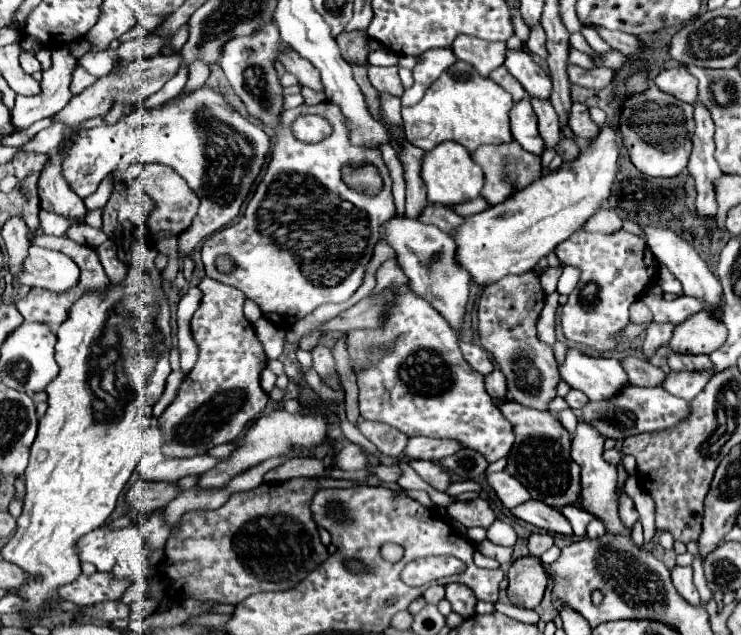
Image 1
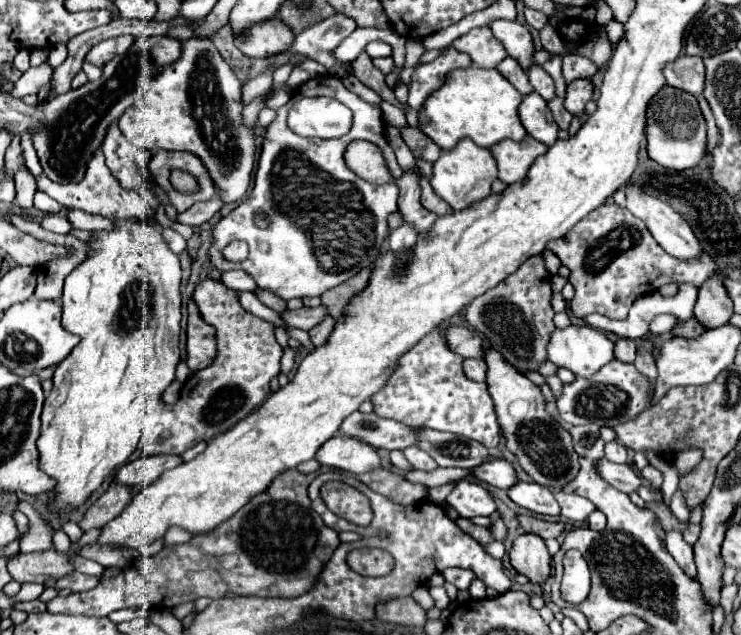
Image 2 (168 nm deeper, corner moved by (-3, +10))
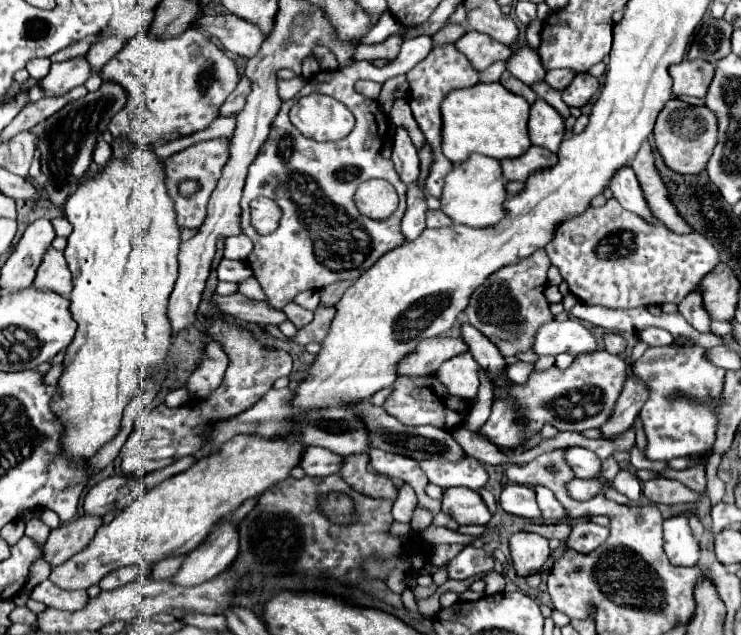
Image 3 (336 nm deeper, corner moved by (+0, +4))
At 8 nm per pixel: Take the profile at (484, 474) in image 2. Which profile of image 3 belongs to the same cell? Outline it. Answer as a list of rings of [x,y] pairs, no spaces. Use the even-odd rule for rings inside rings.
[[[464,456],[460,460],[420,460],[420,468],[428,476],[428,480],[440,488],[464,486],[470,490],[480,490],[488,482],[488,474],[484,466],[472,458]]]

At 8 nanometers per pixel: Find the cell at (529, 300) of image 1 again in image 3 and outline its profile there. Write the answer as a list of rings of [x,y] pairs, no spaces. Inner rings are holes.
[[[536,250],[536,254],[530,254],[516,266],[504,266],[504,270],[496,270],[496,274],[492,274],[484,286],[478,286],[472,292],[464,314],[472,326],[476,326],[498,346],[502,356],[514,356],[520,350],[530,350],[536,330],[542,324],[554,320],[544,296],[548,268],[550,258],[546,250]]]

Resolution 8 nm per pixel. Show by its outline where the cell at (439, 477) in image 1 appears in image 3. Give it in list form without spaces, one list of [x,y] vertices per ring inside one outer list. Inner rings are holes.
[[[370,450],[368,456],[370,456],[372,468],[378,474],[384,474],[388,478],[398,478],[398,480],[410,484],[416,490],[420,506],[432,510],[434,514],[441,511],[441,501],[428,498],[424,492],[428,478],[424,478],[424,472],[420,470],[416,460],[412,460],[408,456],[400,456],[400,454],[388,454],[384,450]]]

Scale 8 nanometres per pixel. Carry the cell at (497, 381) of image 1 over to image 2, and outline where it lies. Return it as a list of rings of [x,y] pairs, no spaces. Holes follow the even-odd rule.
[[[483,358],[465,360],[463,370],[471,380],[477,380],[477,382],[485,382],[485,378],[487,378],[487,364],[485,364]]]

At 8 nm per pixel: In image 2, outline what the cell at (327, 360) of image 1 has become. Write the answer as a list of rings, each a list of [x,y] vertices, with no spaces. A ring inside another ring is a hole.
[[[327,316],[327,320],[323,320],[319,326],[315,326],[315,328],[309,332],[311,342],[313,342],[315,346],[323,346],[323,342],[325,342],[325,340],[329,340],[329,336],[331,336],[333,326],[335,326],[333,318],[331,318],[331,316]]]

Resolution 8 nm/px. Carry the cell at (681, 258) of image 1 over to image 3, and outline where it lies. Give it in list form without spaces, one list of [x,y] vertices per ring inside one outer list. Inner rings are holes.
[[[624,166],[624,170],[618,170],[616,178],[612,178],[612,182],[608,186],[614,192],[614,198],[622,204],[622,208],[626,208],[634,214],[640,214],[644,220],[648,220],[652,224],[658,222],[656,218],[652,218],[652,212],[648,210],[648,204],[642,196],[636,174],[630,166]]]

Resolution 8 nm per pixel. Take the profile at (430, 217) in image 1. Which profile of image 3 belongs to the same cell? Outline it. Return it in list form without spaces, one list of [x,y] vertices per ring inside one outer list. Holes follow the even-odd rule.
[[[442,210],[428,212],[428,228],[442,228],[442,226],[450,226],[450,224],[452,224],[452,220]]]

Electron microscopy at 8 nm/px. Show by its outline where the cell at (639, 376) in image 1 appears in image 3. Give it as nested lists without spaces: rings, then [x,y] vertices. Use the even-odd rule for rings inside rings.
[[[606,334],[604,336],[604,348],[610,354],[622,354],[626,350],[626,340],[620,334]]]

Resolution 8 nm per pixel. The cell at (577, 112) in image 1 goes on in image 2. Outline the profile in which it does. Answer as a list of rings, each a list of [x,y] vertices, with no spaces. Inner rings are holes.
[[[575,80],[575,82],[571,82],[571,84],[567,86],[565,108],[567,108],[573,116],[585,120],[585,118],[587,118],[587,114],[585,114],[585,104],[591,100],[591,96],[593,96],[593,84],[591,84],[589,80]]]

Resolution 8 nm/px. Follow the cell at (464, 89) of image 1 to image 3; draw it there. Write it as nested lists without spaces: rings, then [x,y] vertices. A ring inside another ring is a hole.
[[[480,82],[472,88],[452,90],[442,102],[442,152],[454,164],[464,162],[474,152],[496,160],[518,158],[532,146],[528,136],[528,112],[530,104],[518,94],[504,90],[500,82]]]

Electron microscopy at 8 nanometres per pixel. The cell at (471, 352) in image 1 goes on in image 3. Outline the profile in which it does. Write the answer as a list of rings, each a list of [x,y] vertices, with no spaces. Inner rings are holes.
[[[426,338],[412,352],[412,358],[400,362],[400,370],[396,372],[398,376],[434,376],[444,360],[466,350],[468,346],[460,338]]]

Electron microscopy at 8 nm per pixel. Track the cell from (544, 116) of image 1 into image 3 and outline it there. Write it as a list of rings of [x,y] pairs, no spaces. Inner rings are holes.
[[[522,46],[518,48],[506,62],[506,70],[516,76],[518,80],[522,80],[524,84],[532,86],[534,82],[542,82],[546,70],[540,64],[540,56],[534,48],[530,46]]]

